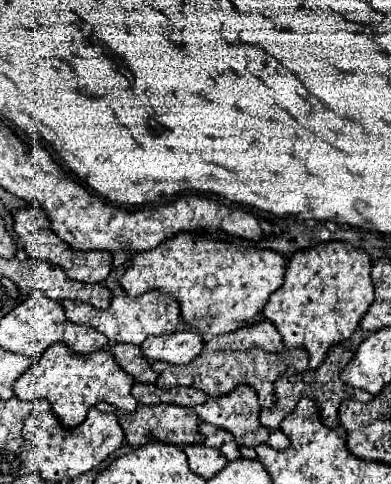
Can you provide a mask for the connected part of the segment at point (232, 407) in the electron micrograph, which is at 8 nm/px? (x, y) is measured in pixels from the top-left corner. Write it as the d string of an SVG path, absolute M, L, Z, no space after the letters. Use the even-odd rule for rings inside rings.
M240 385L240 387L232 389L228 395L222 395L220 399L212 399L210 397L204 405L194 407L194 409L196 409L200 421L206 421L206 423L210 423L214 427L220 427L220 429L230 431L234 435L234 439L236 439L238 445L256 447L256 445L266 443L266 445L270 445L270 447L274 447L278 451L282 451L282 449L286 449L290 445L288 437L280 429L266 429L266 427L260 425L258 417L260 417L260 409L262 407L258 405L258 397L256 397L256 391L252 387Z

